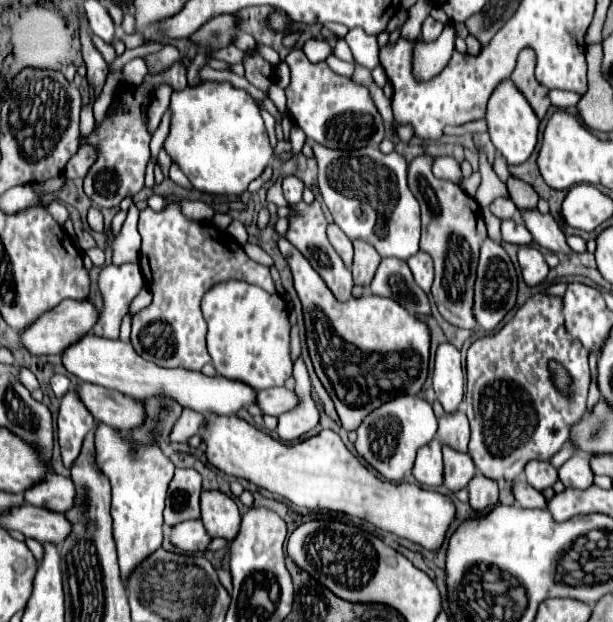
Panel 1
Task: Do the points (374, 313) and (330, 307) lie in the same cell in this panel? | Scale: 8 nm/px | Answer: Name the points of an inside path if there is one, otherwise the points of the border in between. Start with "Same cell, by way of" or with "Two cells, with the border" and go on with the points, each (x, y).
Same cell, by way of (349, 312)

